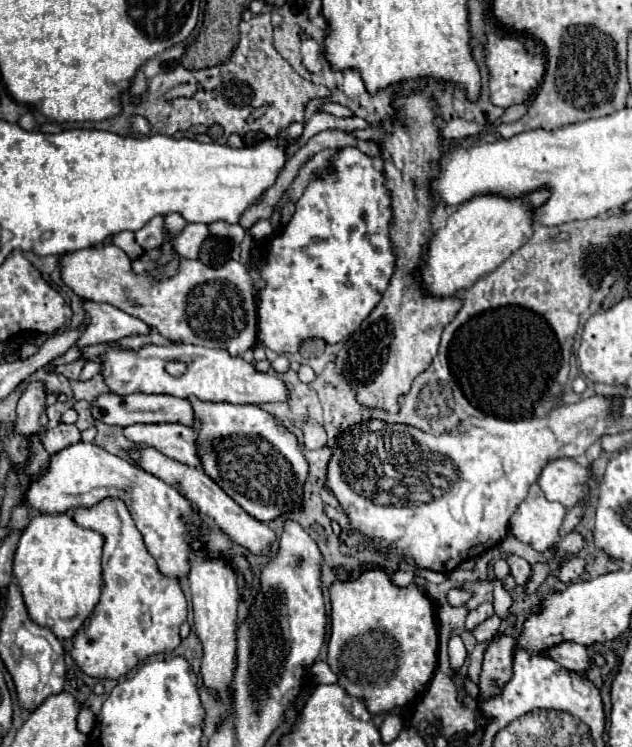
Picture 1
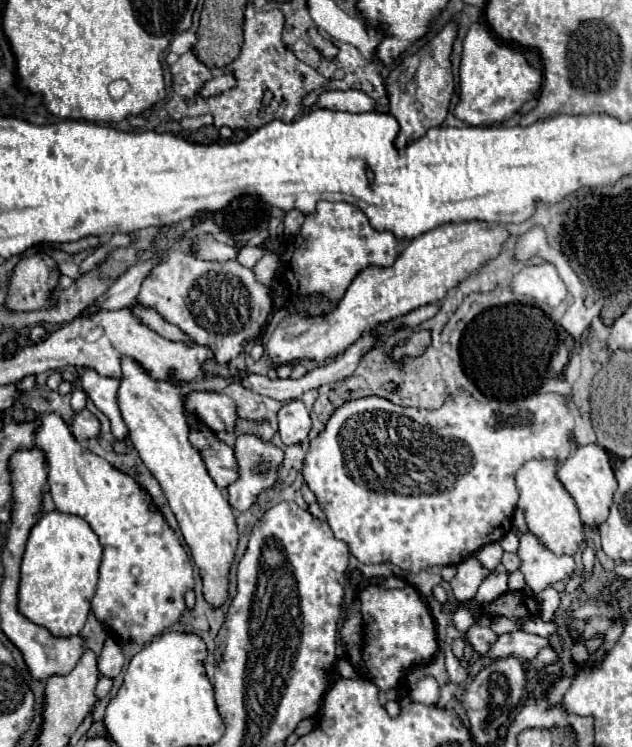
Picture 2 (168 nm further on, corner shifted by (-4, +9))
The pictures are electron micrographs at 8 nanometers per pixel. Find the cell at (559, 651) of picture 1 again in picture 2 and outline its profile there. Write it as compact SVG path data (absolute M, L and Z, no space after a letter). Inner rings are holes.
M514 631L500 635L498 641L492 645L488 651L488 657L518 657L518 659L534 659L544 647L550 645L550 639L524 633L524 631Z

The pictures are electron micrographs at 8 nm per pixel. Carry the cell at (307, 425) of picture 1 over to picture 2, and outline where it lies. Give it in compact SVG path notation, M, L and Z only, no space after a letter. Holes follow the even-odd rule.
M300 399L288 401L278 413L278 431L284 445L302 443L312 429L310 413Z

